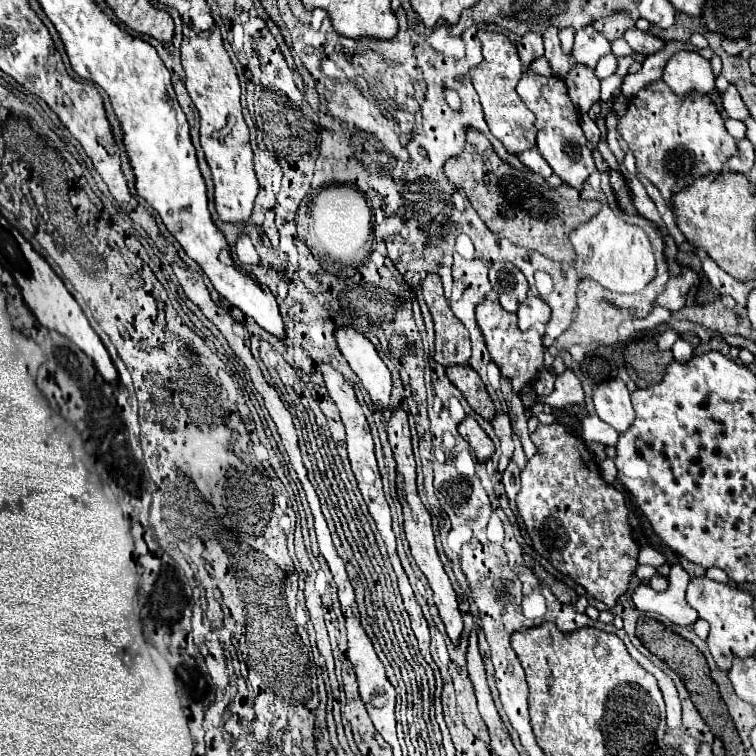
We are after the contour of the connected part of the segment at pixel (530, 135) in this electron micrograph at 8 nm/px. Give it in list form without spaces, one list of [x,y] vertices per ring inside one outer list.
[[[478,31],[478,37],[482,41],[482,53],[484,61],[470,69],[470,79],[474,83],[474,89],[480,95],[480,103],[486,115],[486,123],[492,131],[492,135],[510,151],[520,153],[526,149],[536,147],[536,127],[534,127],[534,113],[524,105],[524,101],[516,93],[516,85],[522,77],[522,63],[518,59],[516,45],[502,33],[492,31]]]

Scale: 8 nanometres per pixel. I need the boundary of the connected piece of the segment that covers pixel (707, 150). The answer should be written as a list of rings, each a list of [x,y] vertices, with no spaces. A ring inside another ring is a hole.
[[[656,81],[650,87],[638,91],[634,97],[630,97],[628,111],[618,121],[618,131],[636,157],[636,169],[660,189],[666,201],[670,201],[670,197],[678,189],[688,187],[698,177],[704,177],[706,173],[720,173],[724,163],[734,153],[738,153],[736,139],[730,137],[724,127],[724,119],[708,97],[700,97],[700,93],[694,93],[694,97],[674,97],[674,93],[670,93],[670,87],[664,81]]]

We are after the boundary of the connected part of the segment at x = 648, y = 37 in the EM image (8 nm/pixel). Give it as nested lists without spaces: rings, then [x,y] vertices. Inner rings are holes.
[[[636,27],[628,29],[628,31],[624,33],[624,39],[626,39],[626,43],[632,47],[634,53],[640,53],[640,55],[644,55],[644,57],[648,57],[648,55],[652,55],[652,53],[656,53],[656,51],[660,51],[660,49],[664,47],[664,41],[662,41],[662,39],[654,37],[654,35],[648,33],[648,31],[638,31]]]

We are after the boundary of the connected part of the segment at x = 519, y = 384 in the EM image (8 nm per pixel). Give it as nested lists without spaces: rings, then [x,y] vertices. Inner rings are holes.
[[[484,299],[476,307],[476,319],[482,329],[482,335],[486,339],[486,347],[494,359],[494,363],[500,367],[500,373],[510,379],[514,393],[520,393],[520,389],[532,381],[538,371],[544,367],[544,347],[542,347],[542,335],[536,329],[528,329],[522,333],[518,329],[518,319],[514,313],[508,313],[502,309],[498,301]]]

